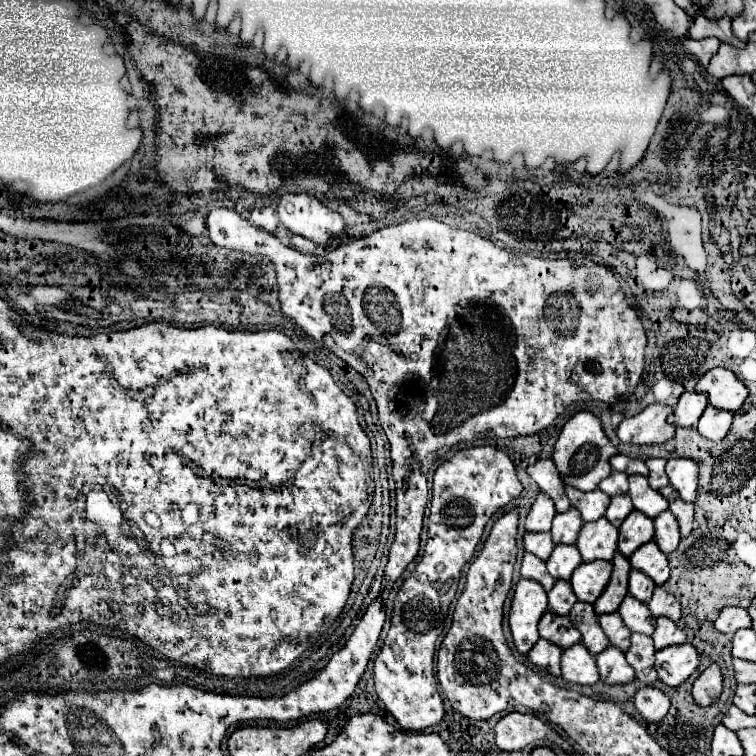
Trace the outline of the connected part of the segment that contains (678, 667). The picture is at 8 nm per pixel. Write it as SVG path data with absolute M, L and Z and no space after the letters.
M689 642L657 650L655 658L657 674L667 686L683 684L699 668L699 654Z

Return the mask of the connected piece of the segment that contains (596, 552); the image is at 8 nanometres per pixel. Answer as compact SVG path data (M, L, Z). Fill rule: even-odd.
M605 516L595 522L587 522L581 528L577 548L583 556L583 562L611 560L617 550L617 528L609 524Z

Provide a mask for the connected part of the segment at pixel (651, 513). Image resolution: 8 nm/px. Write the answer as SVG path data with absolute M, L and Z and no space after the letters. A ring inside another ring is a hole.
M639 474L629 476L629 496L633 500L635 510L647 514L649 518L655 518L657 514L661 514L663 510L669 508L667 500L649 486L647 478L643 478Z

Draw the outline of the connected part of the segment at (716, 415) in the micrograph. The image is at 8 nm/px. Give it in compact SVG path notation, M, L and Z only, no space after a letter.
M707 406L703 416L699 418L697 430L709 440L723 440L731 428L731 422L733 422L733 412Z

